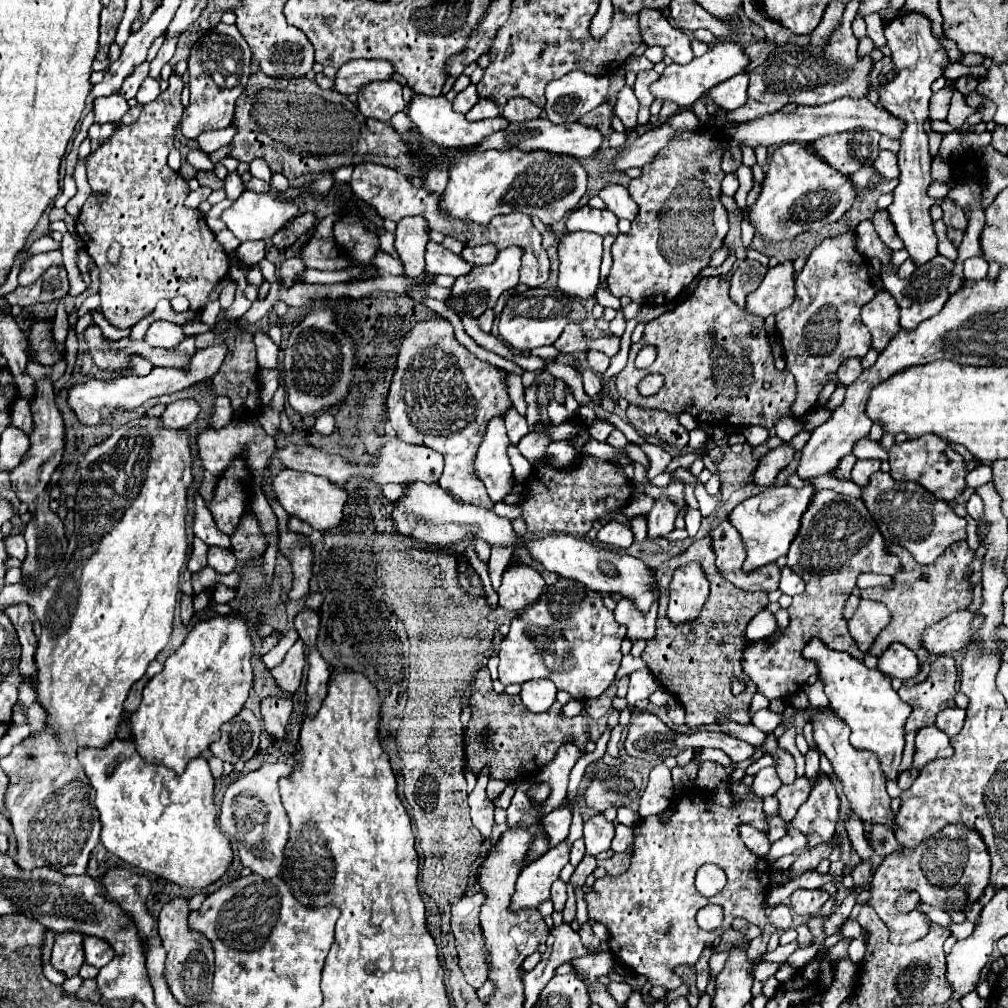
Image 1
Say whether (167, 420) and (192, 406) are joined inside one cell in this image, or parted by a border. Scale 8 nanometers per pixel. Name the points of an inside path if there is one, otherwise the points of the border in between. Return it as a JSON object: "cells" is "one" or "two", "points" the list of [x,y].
{"cells":"one","points":[[166,417]]}

